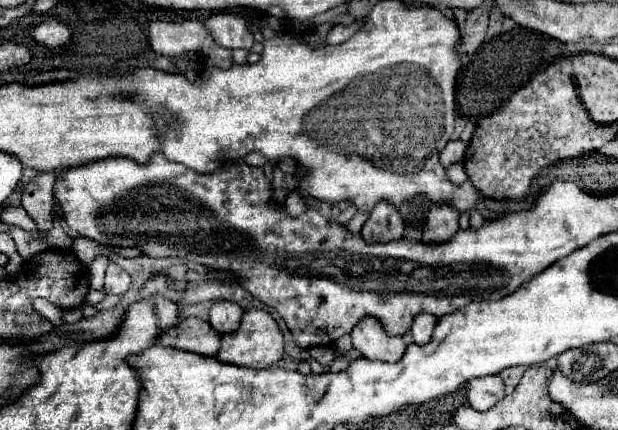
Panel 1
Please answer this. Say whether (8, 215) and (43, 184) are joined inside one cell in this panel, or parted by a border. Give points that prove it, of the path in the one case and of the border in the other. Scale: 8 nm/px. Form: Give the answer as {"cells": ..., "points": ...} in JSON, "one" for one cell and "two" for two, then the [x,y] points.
{"cells":"two","points":[[21,205],[35,221],[40,233]]}

